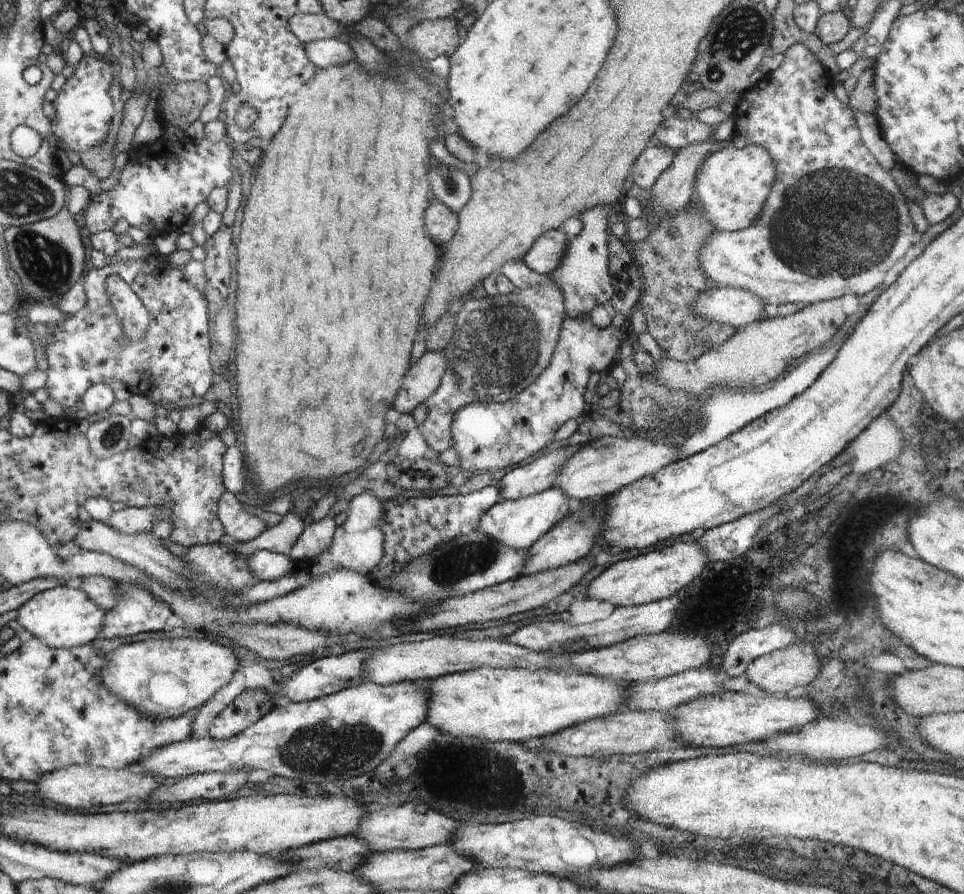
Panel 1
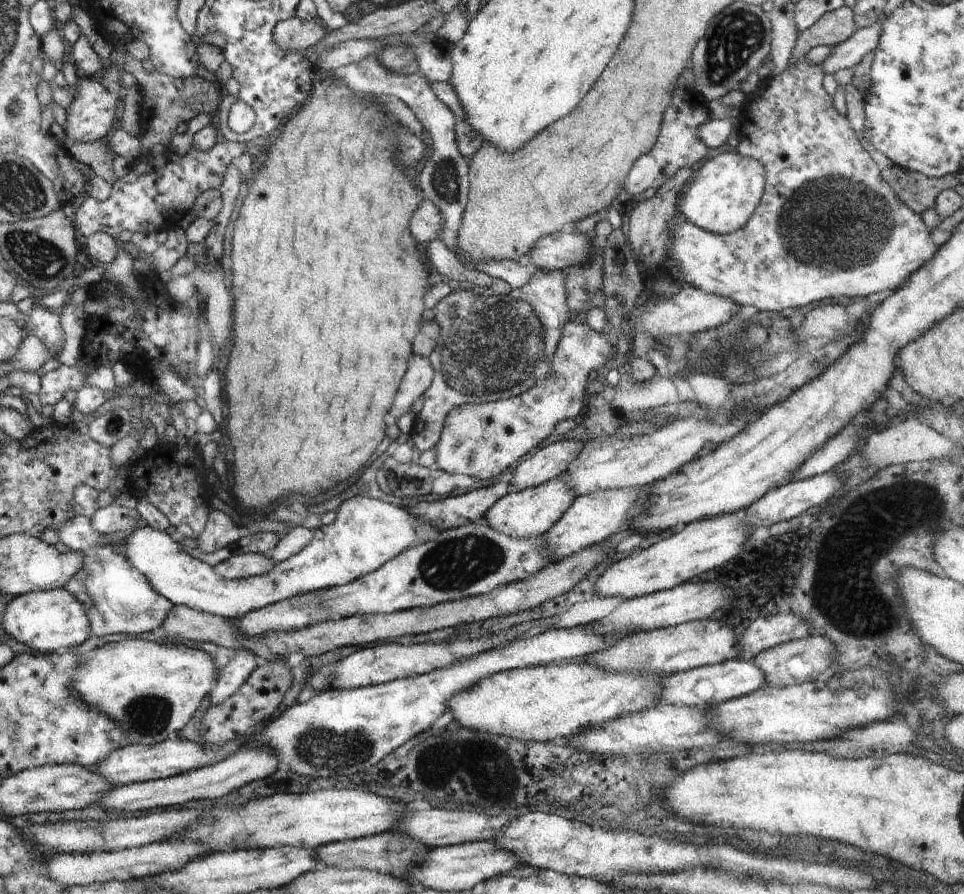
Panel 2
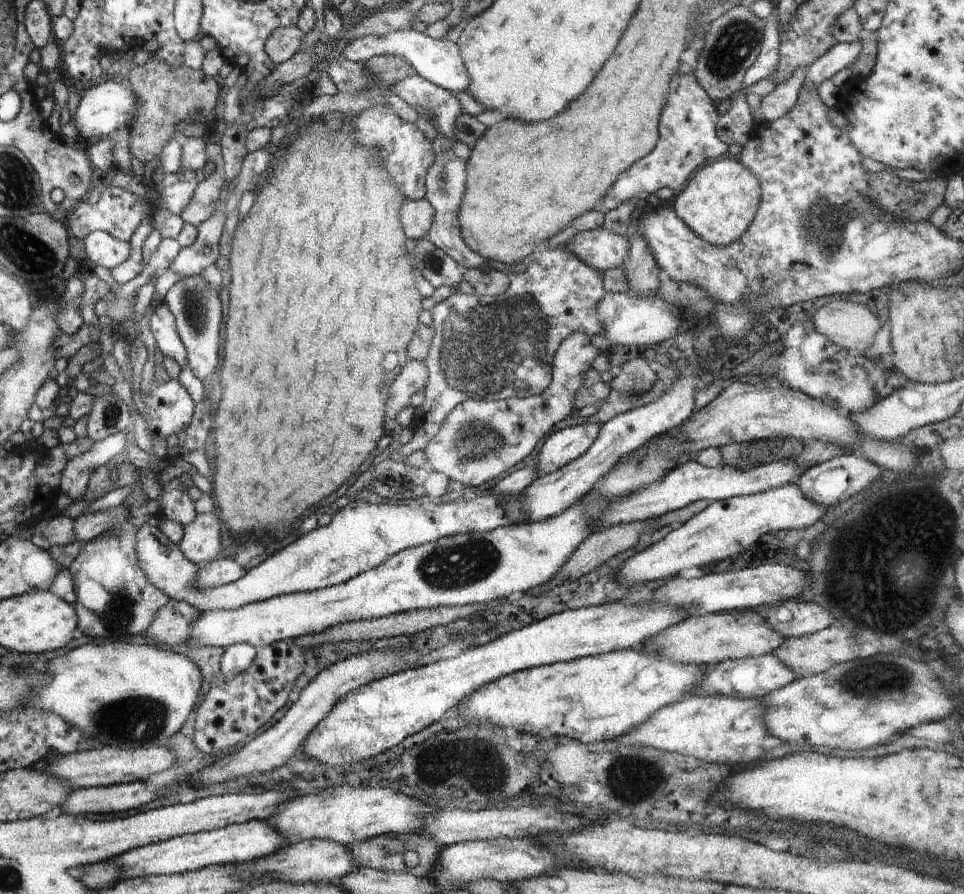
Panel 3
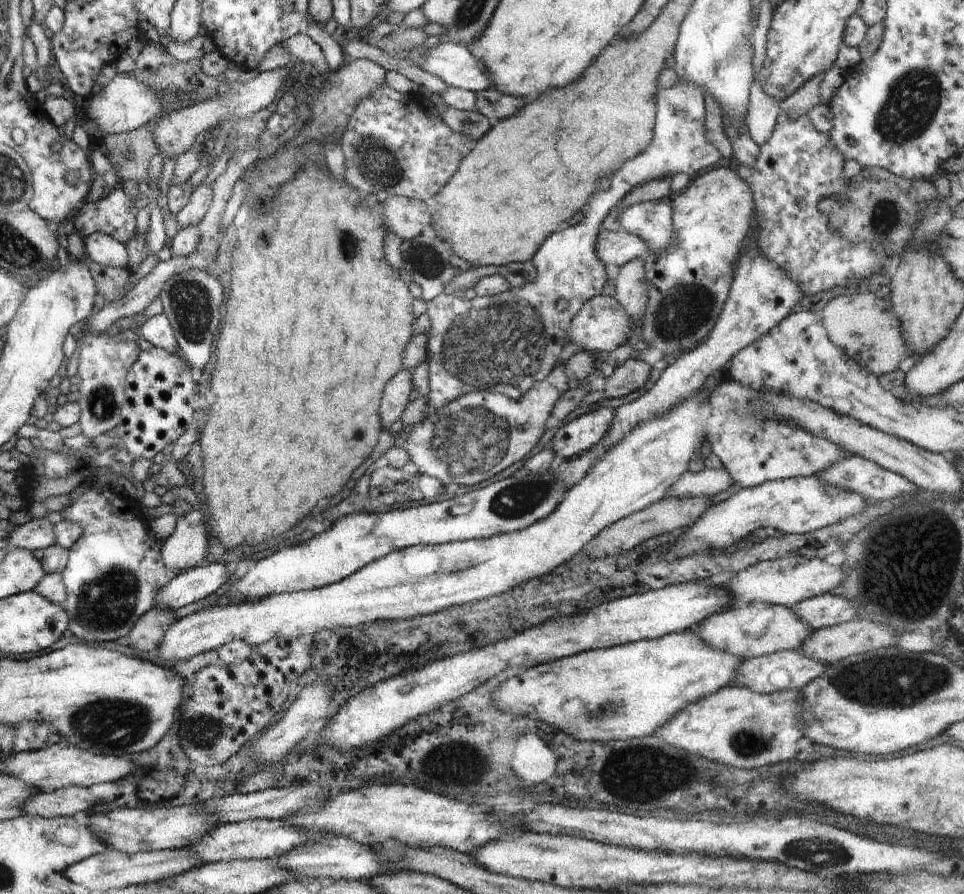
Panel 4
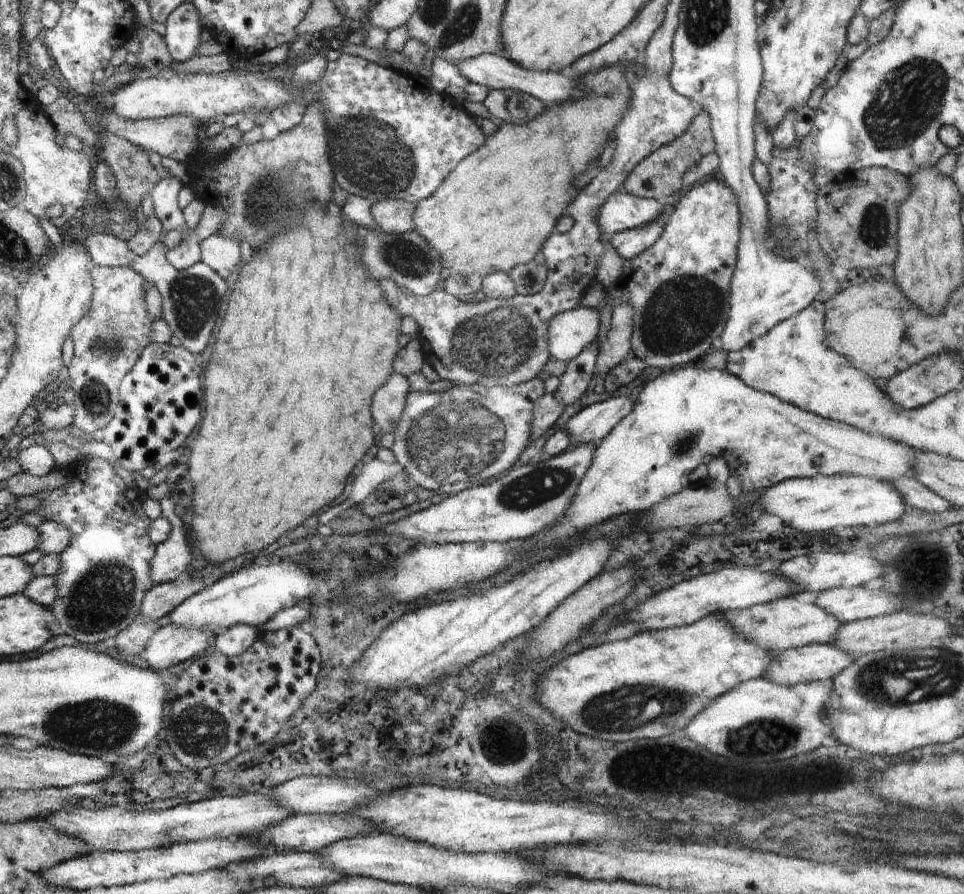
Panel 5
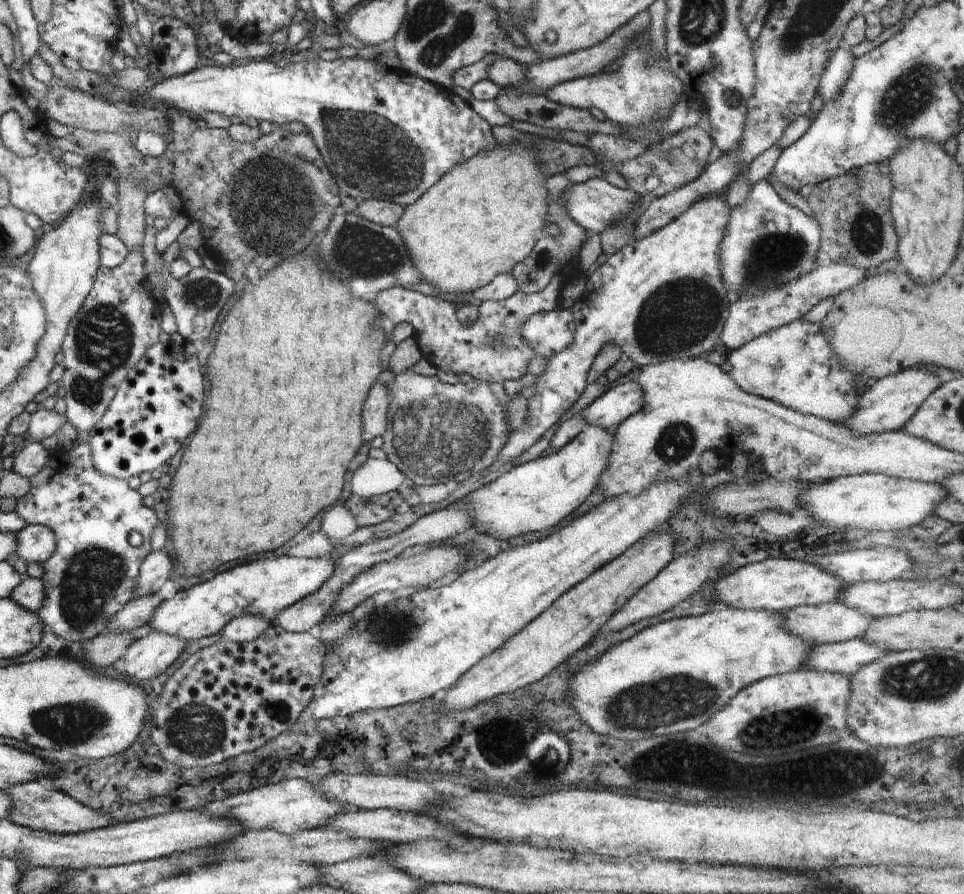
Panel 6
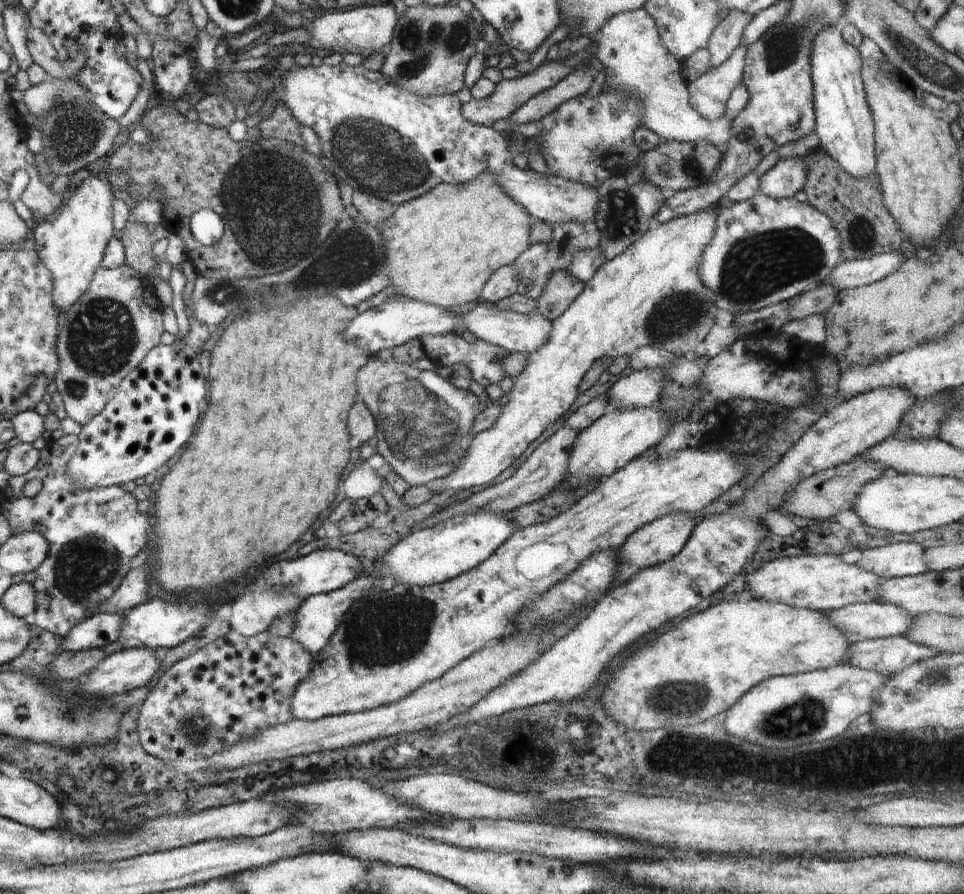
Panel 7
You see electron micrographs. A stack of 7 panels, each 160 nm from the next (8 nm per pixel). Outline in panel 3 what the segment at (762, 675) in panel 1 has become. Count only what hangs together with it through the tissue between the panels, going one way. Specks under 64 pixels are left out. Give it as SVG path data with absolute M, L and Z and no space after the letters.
M824 628L820 632L799 637L785 638L781 645L772 653L779 658L798 677L817 675L833 666L852 660L858 646L854 638L844 628Z

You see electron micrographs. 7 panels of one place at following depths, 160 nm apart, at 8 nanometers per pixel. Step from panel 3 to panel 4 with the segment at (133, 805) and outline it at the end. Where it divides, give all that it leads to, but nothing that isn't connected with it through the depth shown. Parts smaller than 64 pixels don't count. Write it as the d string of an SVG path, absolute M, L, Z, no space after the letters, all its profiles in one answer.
M66 788L44 793L39 791L32 800L24 804L24 815L50 819L73 817L78 810L88 812L98 804L98 798L88 788Z

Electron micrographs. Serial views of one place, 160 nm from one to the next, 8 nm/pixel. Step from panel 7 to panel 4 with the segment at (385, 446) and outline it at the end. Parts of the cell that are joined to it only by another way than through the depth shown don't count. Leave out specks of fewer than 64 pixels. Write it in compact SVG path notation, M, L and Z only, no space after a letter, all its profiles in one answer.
M562 362L520 399L483 391L458 396L442 408L431 408L421 423L412 426L401 448L418 468L418 475L436 478L446 493L455 494L460 485L480 484L528 456L547 430L546 420L556 400L566 390L569 381Z

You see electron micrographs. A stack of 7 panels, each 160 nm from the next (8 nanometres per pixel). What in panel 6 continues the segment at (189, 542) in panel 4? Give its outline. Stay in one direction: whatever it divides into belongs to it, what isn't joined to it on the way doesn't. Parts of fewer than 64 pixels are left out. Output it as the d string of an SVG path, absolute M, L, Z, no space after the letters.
M166 550L152 552L140 564L138 580L136 580L136 588L132 592L132 599L158 592L160 587L169 580L170 570L172 570L172 560L170 560L168 552Z

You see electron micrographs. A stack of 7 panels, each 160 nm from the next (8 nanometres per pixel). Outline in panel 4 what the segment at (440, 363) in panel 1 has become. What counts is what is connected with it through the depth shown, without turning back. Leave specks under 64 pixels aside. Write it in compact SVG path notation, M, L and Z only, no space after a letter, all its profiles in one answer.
M402 369L386 384L380 406L382 426L398 426L414 388L412 381L412 372Z

